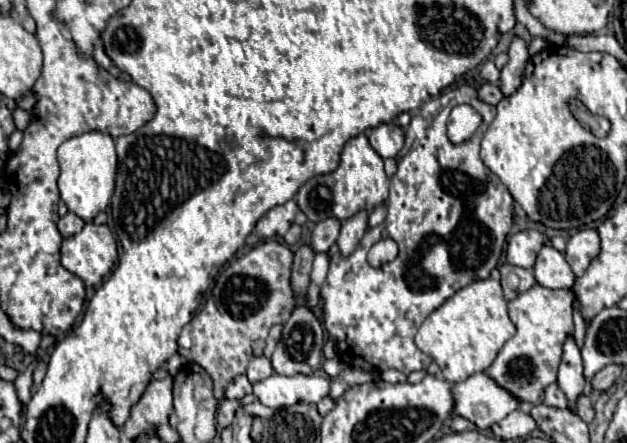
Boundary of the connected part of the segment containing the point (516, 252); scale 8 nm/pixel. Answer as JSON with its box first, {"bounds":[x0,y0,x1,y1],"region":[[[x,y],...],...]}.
{"bounds":[506,229,544,269],"region":[[[536,229],[518,231],[508,239],[506,259],[510,265],[518,265],[524,269],[532,269],[532,263],[536,261],[536,251],[544,245],[544,235]]]}

